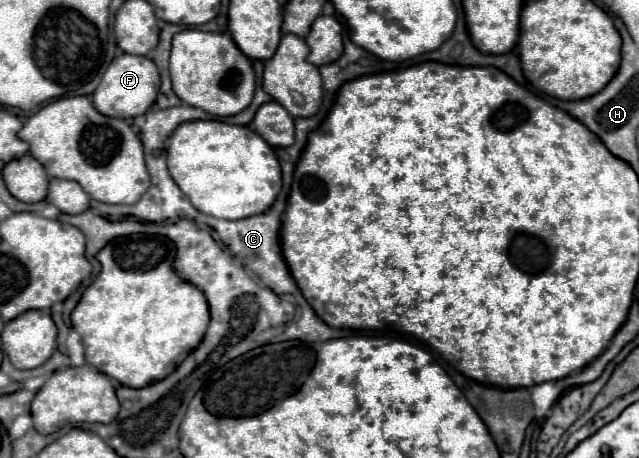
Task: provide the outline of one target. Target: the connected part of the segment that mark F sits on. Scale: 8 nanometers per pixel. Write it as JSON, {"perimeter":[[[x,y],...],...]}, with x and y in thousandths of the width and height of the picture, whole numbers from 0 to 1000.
{"perimeter":[[[189,118],[171,140],[167,157],[161,162],[158,183],[146,205],[146,231],[164,253],[211,258],[227,249],[239,231],[246,201],[249,201],[249,153],[243,135],[233,131],[230,122]]]}

